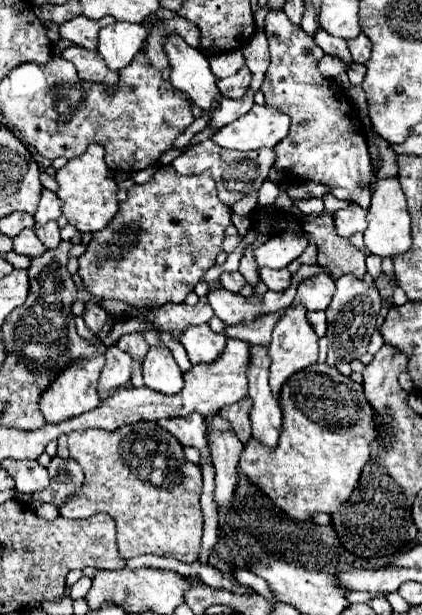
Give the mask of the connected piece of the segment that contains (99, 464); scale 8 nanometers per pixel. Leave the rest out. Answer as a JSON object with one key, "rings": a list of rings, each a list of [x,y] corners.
{"rings":[[[135,423],[131,427],[119,427],[119,431],[95,431],[95,429],[87,429],[87,431],[75,431],[75,433],[69,433],[67,435],[67,443],[69,443],[69,453],[71,457],[83,467],[85,471],[85,483],[79,491],[79,495],[75,495],[73,499],[69,499],[61,509],[59,513],[63,517],[69,517],[69,519],[87,519],[91,515],[97,515],[97,513],[107,513],[115,519],[115,525],[117,525],[117,549],[119,549],[119,555],[123,559],[131,559],[131,557],[139,557],[139,555],[147,555],[147,553],[153,553],[153,555],[159,555],[159,557],[173,557],[173,559],[179,559],[183,563],[193,563],[197,561],[199,557],[199,545],[201,545],[201,529],[203,529],[203,515],[201,515],[201,507],[199,507],[199,495],[201,495],[201,467],[195,465],[195,463],[189,463],[183,455],[183,447],[181,443],[167,431],[159,429],[157,423]]]}

